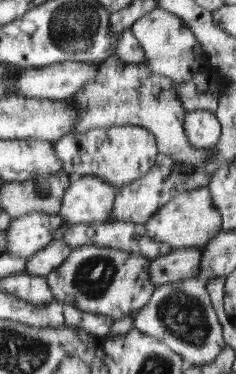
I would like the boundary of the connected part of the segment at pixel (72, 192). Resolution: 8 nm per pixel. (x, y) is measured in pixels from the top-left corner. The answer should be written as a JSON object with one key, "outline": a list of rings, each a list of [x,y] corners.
{"outline":[[[94,175],[74,176],[62,197],[59,214],[68,225],[111,221],[116,189]]]}

